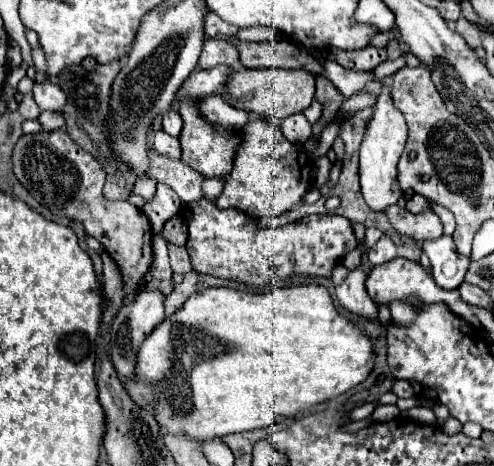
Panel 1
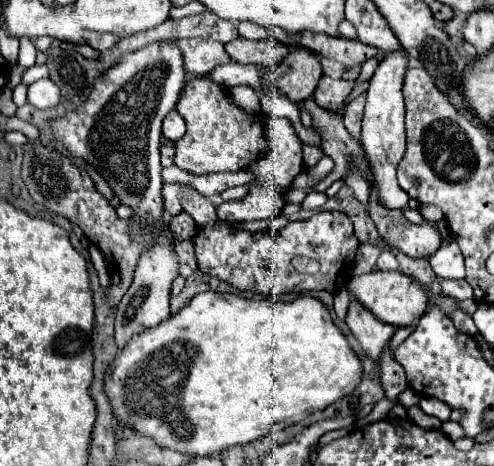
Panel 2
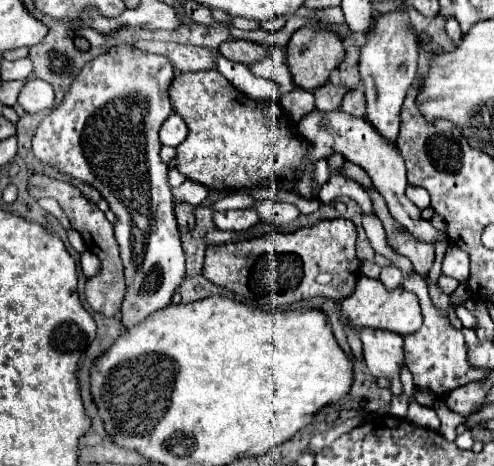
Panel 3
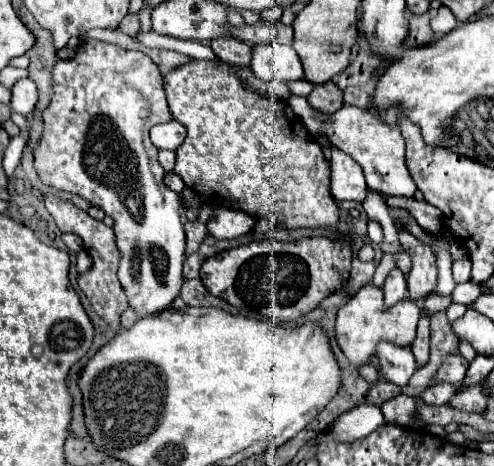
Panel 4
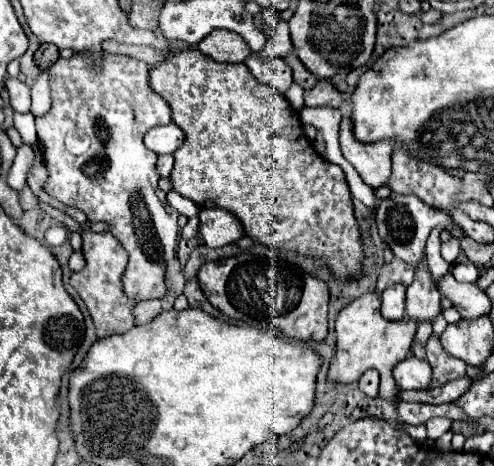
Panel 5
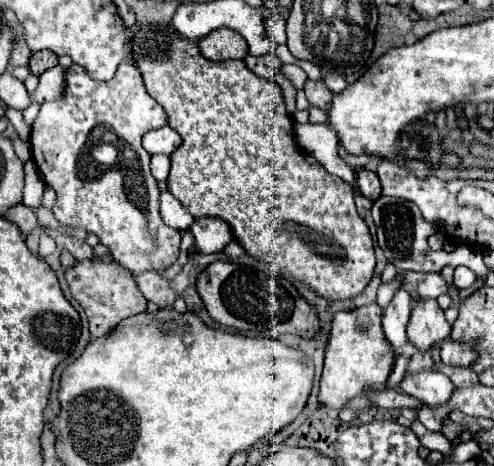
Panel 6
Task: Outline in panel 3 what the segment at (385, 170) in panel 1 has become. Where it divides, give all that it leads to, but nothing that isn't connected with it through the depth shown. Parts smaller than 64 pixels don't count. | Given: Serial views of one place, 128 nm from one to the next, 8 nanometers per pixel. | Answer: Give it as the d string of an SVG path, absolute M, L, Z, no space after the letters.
M400 8L388 14L378 14L374 28L366 34L366 44L362 46L360 52L360 74L366 90L364 118L390 144L396 144L400 126L400 108L406 90L416 80L416 60L418 60L418 40L410 26L408 10Z

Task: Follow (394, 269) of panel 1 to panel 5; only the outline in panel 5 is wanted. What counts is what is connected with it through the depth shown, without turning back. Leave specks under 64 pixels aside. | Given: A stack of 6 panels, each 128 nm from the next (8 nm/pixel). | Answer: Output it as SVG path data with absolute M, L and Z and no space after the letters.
M376 292L362 294L344 306L334 322L336 330L336 352L332 366L330 366L330 382L332 384L352 384L356 382L368 368L376 368L380 372L380 398L388 400L390 404L398 402L400 388L392 376L392 368L408 356L416 334L416 320L402 318L402 320L384 320L380 314L380 296Z

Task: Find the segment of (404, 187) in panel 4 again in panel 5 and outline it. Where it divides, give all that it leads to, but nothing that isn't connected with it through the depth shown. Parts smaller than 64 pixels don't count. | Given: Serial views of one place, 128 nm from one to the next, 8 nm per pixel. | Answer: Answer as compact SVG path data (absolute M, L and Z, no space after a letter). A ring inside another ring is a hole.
M292 84L288 90L286 90L286 100L292 104L292 108L296 108L298 112L304 108L304 98L302 98L302 94L304 94L304 90L302 90L302 86L298 86L298 84ZM344 114L342 126L339 130L339 144L342 154L360 174L360 178L370 188L386 186L392 174L392 150L394 142L380 140L380 142L360 142L352 132L352 118Z

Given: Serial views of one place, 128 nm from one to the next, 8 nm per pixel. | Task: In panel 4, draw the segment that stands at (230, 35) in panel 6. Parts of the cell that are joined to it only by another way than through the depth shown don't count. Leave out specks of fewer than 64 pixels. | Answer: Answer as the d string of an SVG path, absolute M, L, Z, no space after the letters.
M230 36L214 38L214 40L210 40L210 48L226 64L232 64L232 66L250 66L252 46L242 42L242 40L238 40L238 38L230 38Z

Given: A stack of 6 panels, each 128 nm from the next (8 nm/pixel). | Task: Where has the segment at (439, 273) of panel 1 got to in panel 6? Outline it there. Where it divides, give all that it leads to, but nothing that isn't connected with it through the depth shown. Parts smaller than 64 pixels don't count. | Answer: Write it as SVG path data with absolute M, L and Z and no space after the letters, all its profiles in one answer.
M458 266L458 268L454 270L454 284L456 284L458 288L470 288L470 286L474 284L474 280L476 280L476 274L474 274L470 268Z

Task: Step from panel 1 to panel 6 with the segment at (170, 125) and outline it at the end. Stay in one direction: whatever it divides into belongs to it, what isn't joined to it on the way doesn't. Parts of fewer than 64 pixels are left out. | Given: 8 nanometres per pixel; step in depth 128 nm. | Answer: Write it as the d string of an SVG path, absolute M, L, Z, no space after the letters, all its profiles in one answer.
M164 126L160 130L150 130L142 138L142 144L150 154L172 154L180 142L182 142L180 134L170 126Z

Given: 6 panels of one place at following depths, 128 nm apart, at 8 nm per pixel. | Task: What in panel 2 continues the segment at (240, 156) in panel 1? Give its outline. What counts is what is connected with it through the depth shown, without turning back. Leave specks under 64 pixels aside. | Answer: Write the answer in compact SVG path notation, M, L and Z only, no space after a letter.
M268 116L266 118L266 136L270 142L270 148L264 156L260 156L256 162L252 162L246 170L254 176L254 180L248 184L248 194L242 200L230 200L230 202L220 202L216 206L216 214L218 220L228 222L228 224L238 224L238 222L246 222L246 220L264 220L264 218L272 218L276 214L282 212L282 208L286 206L286 192L290 190L290 186L294 184L294 178L304 170L304 162L302 162L302 142L296 136L290 120L286 118L276 118L276 116Z

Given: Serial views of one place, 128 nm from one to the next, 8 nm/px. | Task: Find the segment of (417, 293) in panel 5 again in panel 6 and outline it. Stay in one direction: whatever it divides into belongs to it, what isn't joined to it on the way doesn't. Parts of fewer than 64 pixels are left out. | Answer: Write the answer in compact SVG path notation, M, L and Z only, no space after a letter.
M434 298L416 300L408 320L408 338L418 350L430 350L432 344L442 344L450 336L450 330L444 310Z

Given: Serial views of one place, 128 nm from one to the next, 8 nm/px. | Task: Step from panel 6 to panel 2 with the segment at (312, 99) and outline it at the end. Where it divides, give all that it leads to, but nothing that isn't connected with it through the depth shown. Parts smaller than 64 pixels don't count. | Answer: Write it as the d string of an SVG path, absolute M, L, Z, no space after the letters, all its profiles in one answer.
M322 76L314 92L314 102L328 112L338 112L344 106L344 100L354 86L356 82L350 82L350 80L342 80L342 78L334 80L334 78Z

